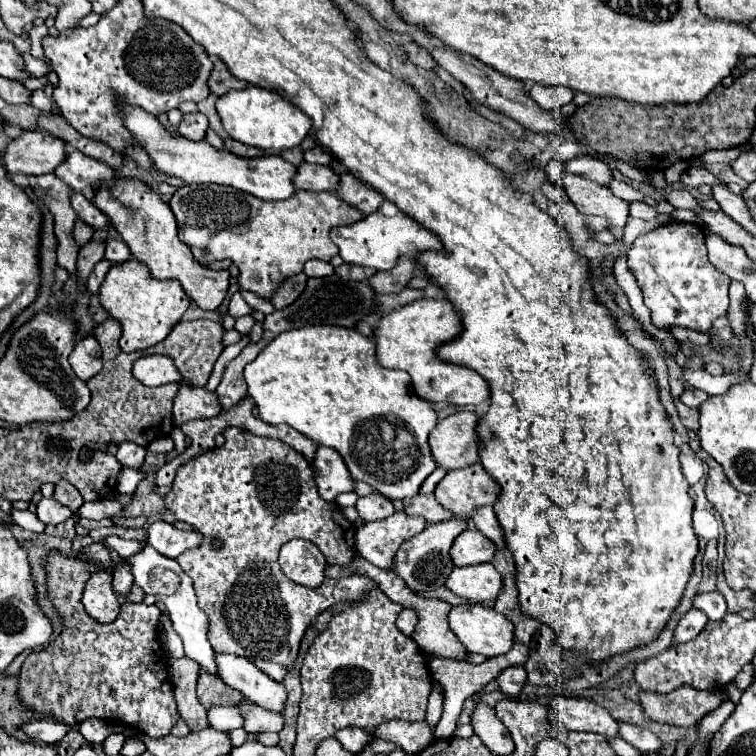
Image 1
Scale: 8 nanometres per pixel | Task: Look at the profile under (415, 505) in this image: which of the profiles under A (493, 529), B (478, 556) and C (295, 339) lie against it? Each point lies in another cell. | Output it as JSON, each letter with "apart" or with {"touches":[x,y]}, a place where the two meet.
{"A":"apart","B":"apart","C":{"touches":[409,496]}}

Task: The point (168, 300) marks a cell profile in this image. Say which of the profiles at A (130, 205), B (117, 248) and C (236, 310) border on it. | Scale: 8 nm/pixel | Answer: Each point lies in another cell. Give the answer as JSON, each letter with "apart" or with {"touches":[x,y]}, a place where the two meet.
{"A":{"touches":[162,279]},"B":{"touches":[121,262]},"C":"apart"}

